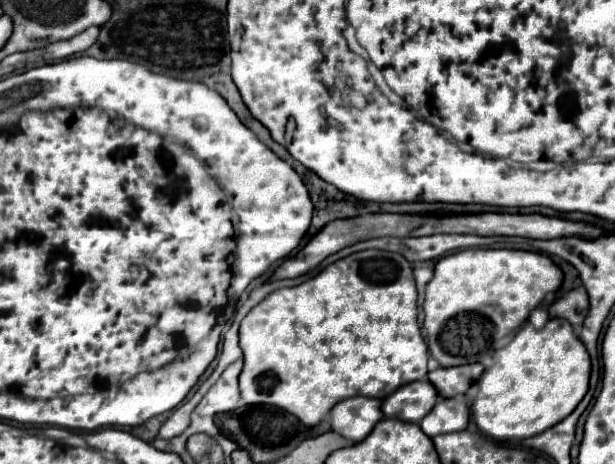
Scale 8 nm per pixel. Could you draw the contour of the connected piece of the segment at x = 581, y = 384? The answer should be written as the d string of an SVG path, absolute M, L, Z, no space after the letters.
M551 319L543 329L533 329L531 325L523 325L521 331L513 337L509 345L495 351L495 365L485 369L479 379L479 393L473 399L471 413L477 427L495 441L505 441L513 437L533 437L551 429L559 421L563 421L585 397L589 389L589 373L591 359L581 343L581 339L573 333L573 327L567 321Z

